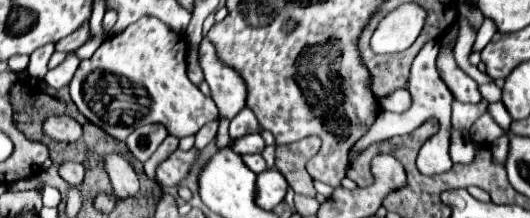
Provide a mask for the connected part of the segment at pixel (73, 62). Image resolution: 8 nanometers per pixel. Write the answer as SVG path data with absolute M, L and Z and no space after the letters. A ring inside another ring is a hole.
M68 54L62 64L58 64L54 70L48 70L48 74L44 76L46 84L56 88L56 90L68 86L72 76L74 76L74 72L76 72L76 68L78 68L78 64L80 64L80 60L76 58L76 54Z

